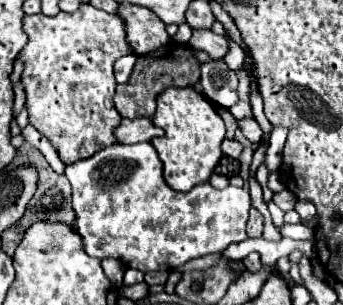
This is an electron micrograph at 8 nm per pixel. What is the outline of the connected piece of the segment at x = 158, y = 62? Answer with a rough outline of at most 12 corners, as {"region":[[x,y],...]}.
{"region":[[166,44],[138,56],[132,76],[116,86],[122,118],[154,116],[170,86],[200,80],[190,46]]}

